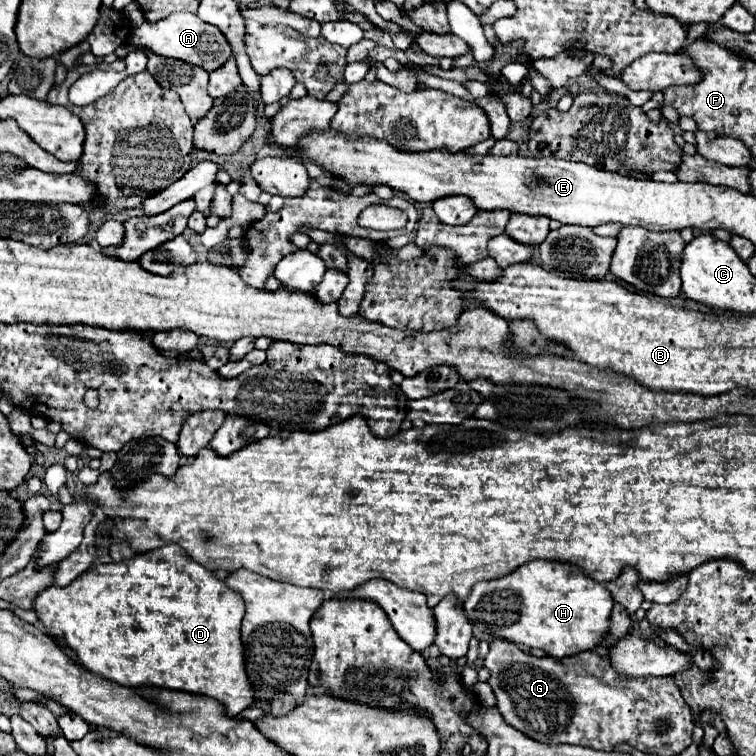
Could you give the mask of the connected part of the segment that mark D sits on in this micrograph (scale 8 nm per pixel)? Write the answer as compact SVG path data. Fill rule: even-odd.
M167 544L163 548L155 548L151 552L141 552L135 558L131 558L129 562L109 562L109 564L97 564L93 568L89 568L87 572L83 572L79 578L75 578L69 586L49 586L47 590L43 590L37 598L35 598L35 606L33 610L37 612L39 620L43 622L43 626L47 628L47 634L51 634L55 640L63 640L79 658L79 662L89 670L95 672L107 680L113 680L117 684L123 686L159 686L159 688L169 688L169 690L185 690L185 692L195 692L195 694L205 694L209 698L219 700L229 716L237 716L239 712L243 712L253 700L255 694L251 690L251 684L247 680L245 674L245 660L243 660L243 644L241 644L241 620L245 614L245 604L239 598L237 592L233 592L231 588L225 586L225 582L217 580L207 568L199 566L197 562L193 562L193 558L187 558L187 554L183 554L181 546L173 546Z

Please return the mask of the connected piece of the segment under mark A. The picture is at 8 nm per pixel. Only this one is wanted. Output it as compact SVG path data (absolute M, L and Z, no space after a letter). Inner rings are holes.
M171 14L171 16L163 18L161 22L143 22L141 26L135 26L131 30L127 44L147 48L153 54L159 54L165 58L177 58L187 64L201 66L207 72L217 70L231 56L231 48L227 46L227 38L223 38L223 32L217 26L203 22L195 14Z

